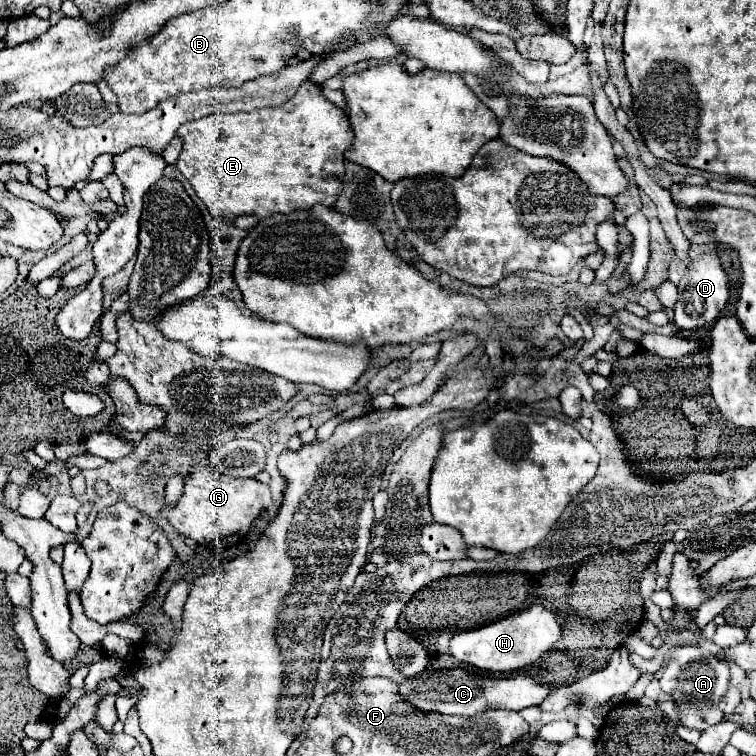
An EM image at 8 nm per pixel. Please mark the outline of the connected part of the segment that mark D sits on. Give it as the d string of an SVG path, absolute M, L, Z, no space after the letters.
M705 253L703 257L691 261L689 267L685 269L677 289L679 289L679 299L677 299L675 309L673 309L673 323L683 331L697 329L697 327L703 327L703 325L711 325L717 319L719 311L725 307L727 297L729 297L727 275L721 269L719 257L713 255L713 253Z

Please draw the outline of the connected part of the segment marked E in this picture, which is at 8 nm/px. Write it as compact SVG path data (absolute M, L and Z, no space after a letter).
M303 83L299 91L279 107L257 109L249 113L221 115L213 113L197 121L183 123L177 131L183 137L183 151L175 163L177 171L191 183L197 197L207 205L215 217L235 219L241 215L253 215L257 219L273 213L289 213L295 209L309 209L317 203L333 207L341 193L343 179L343 153L353 143L353 133L347 123L347 115L337 105L329 103L321 87L315 83Z

